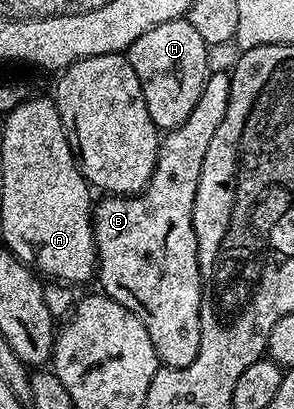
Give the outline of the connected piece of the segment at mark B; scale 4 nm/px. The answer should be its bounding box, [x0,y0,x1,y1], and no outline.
[93,72,231,369]

